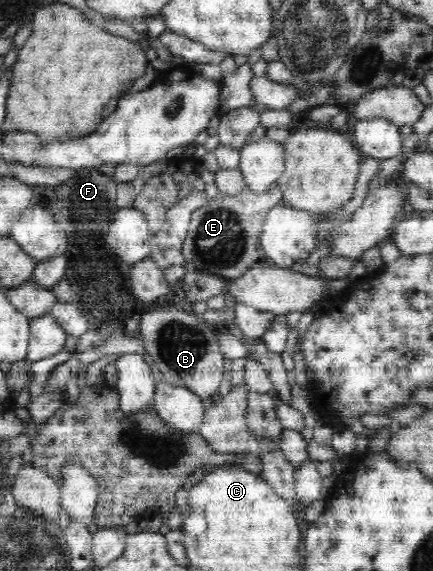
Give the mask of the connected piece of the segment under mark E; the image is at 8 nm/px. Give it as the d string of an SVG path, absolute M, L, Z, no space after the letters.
M277 184L263 194L254 193L248 187L236 195L218 194L191 217L190 229L182 245L186 268L237 279L255 265L264 263L266 256L260 244L262 228L267 211L279 203L282 203L282 190Z

